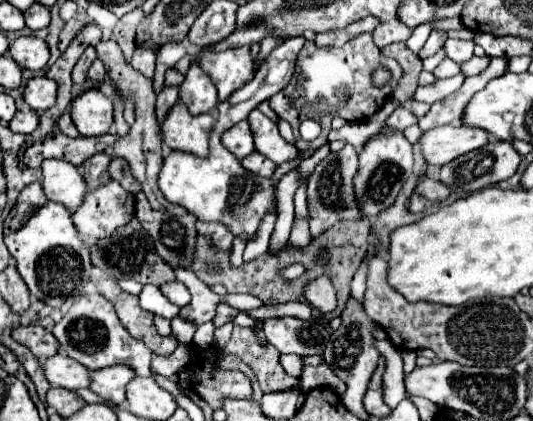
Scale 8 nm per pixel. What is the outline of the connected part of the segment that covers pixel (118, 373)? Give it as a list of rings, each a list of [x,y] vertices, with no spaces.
[[[119,363],[113,367],[105,367],[101,371],[91,373],[91,391],[95,391],[105,401],[113,401],[121,405],[125,401],[125,387],[135,377],[133,367]]]

